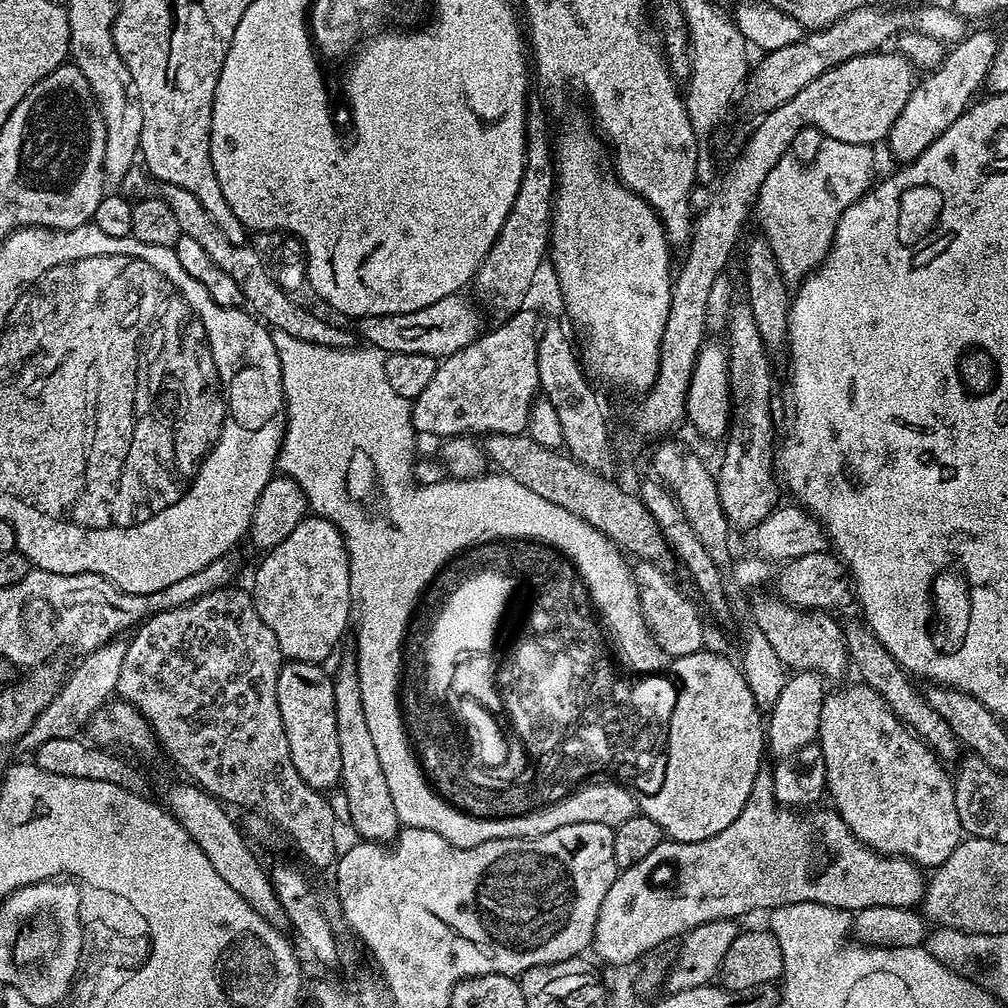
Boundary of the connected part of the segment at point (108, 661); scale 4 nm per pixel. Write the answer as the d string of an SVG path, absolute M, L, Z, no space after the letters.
M123 639L111 640L98 650L87 653L84 660L76 669L67 673L65 682L60 688L60 693L50 702L42 714L36 716L36 721L22 734L18 741L18 748L28 754L35 753L42 742L50 742L50 738L70 738L81 735L80 727L89 723L90 717L97 708L113 699L116 687L118 686L118 674L122 674L122 658L126 658L127 643Z

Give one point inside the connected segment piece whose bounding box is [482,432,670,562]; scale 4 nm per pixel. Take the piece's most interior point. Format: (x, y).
(619, 515)

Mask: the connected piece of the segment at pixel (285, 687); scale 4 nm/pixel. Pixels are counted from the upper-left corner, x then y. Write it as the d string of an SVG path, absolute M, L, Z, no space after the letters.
M290 660L281 663L280 673L278 674L278 710L282 714L282 726L286 730L286 742L290 742L290 758L294 762L294 770L298 770L298 774L302 774L302 782L306 782L309 786L317 790L332 790L341 783L340 775L342 774L342 763L341 763L341 749L338 746L338 731L337 731L337 719L335 717L335 698L333 684L333 677L327 676L324 673L325 669L318 664L311 664L310 662L298 662L297 660Z

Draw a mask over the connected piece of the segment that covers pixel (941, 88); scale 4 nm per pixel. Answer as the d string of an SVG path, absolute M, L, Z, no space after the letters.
M990 30L971 31L947 51L939 68L919 81L891 127L886 141L887 147L890 146L891 152L900 160L899 163L915 161L968 110L980 86L982 88L987 83L999 41L999 37Z

